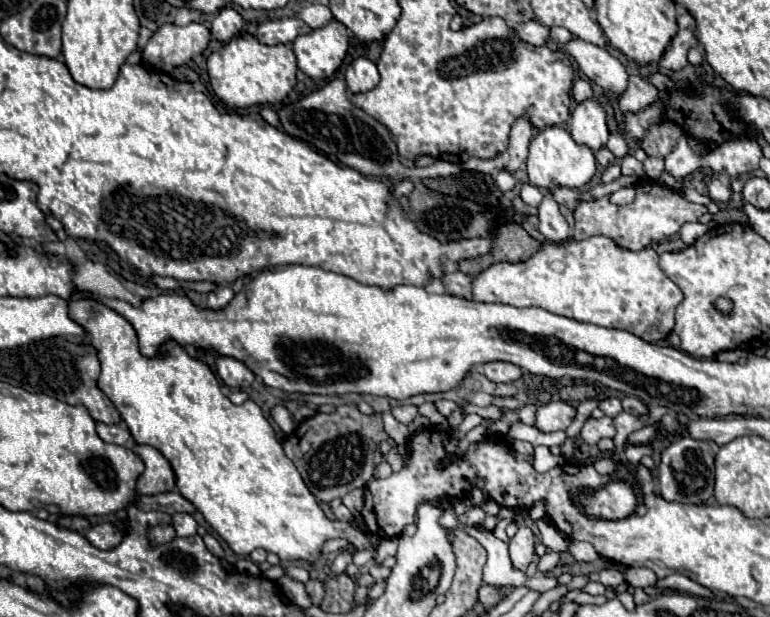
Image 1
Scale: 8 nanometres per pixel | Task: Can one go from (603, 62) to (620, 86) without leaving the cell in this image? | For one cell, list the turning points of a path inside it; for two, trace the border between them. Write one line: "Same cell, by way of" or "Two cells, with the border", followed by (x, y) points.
Same cell, by way of (616, 74)

